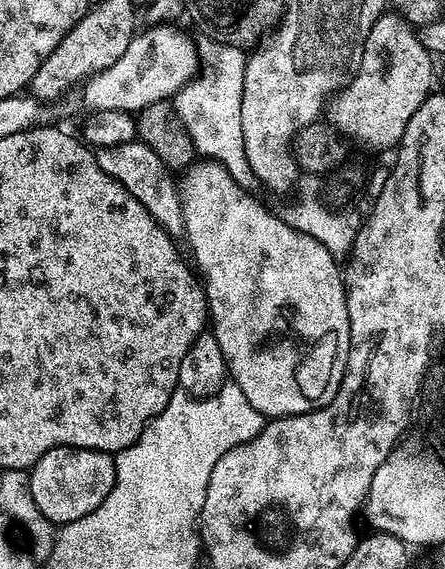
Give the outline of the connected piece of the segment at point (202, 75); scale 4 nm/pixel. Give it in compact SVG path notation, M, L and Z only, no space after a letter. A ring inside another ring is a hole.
M214 41L205 44L203 53L201 51L199 55L199 74L173 94L171 112L202 158L227 167L239 149L236 145L235 115L242 85L242 66L236 63L229 69L229 65L235 61L236 46Z

